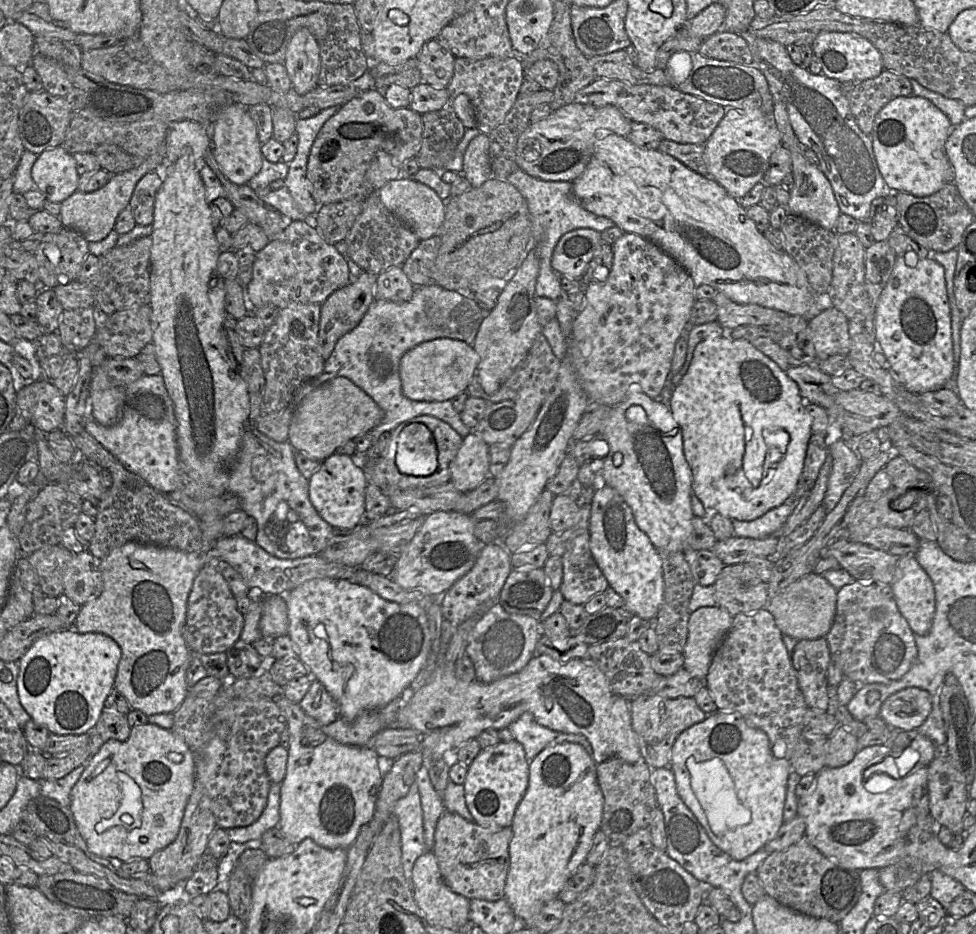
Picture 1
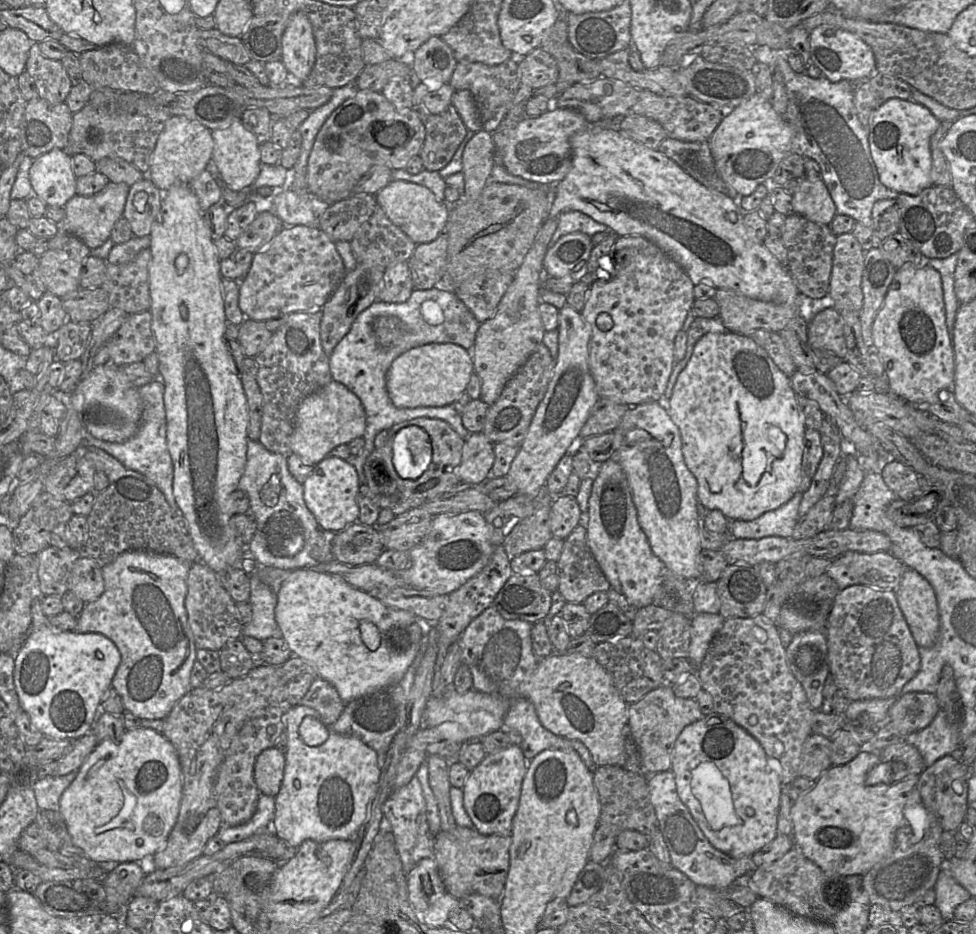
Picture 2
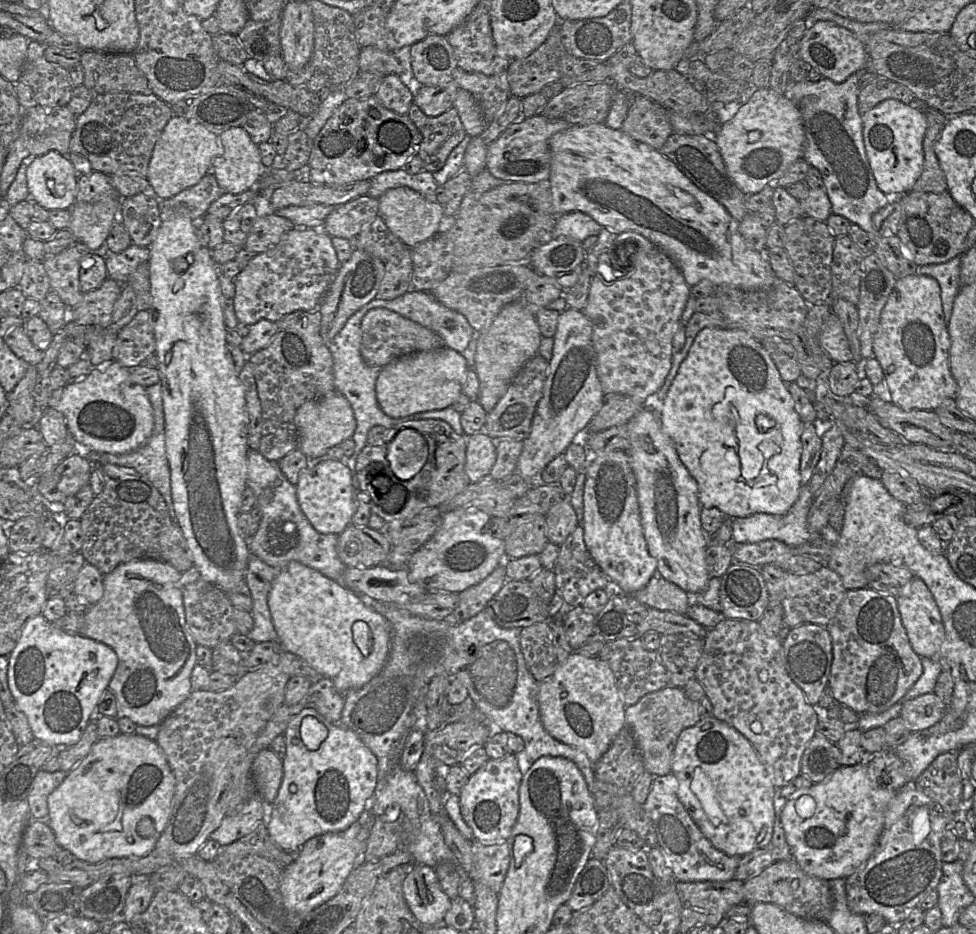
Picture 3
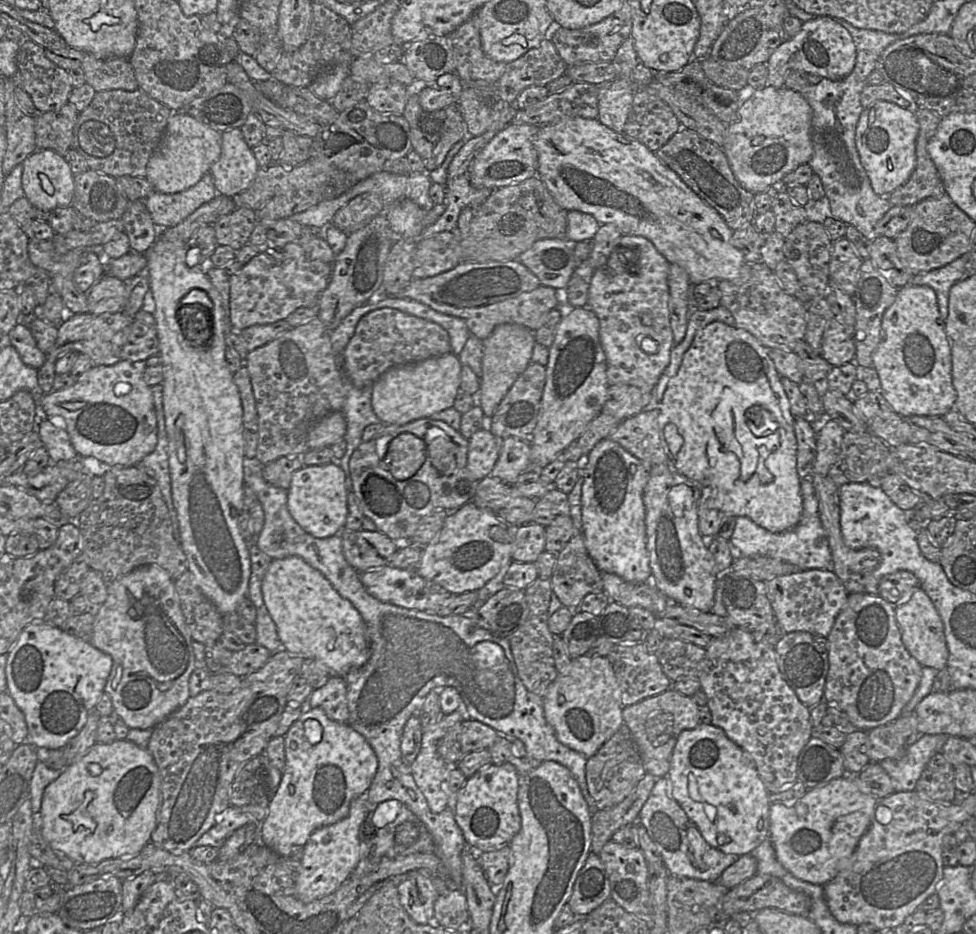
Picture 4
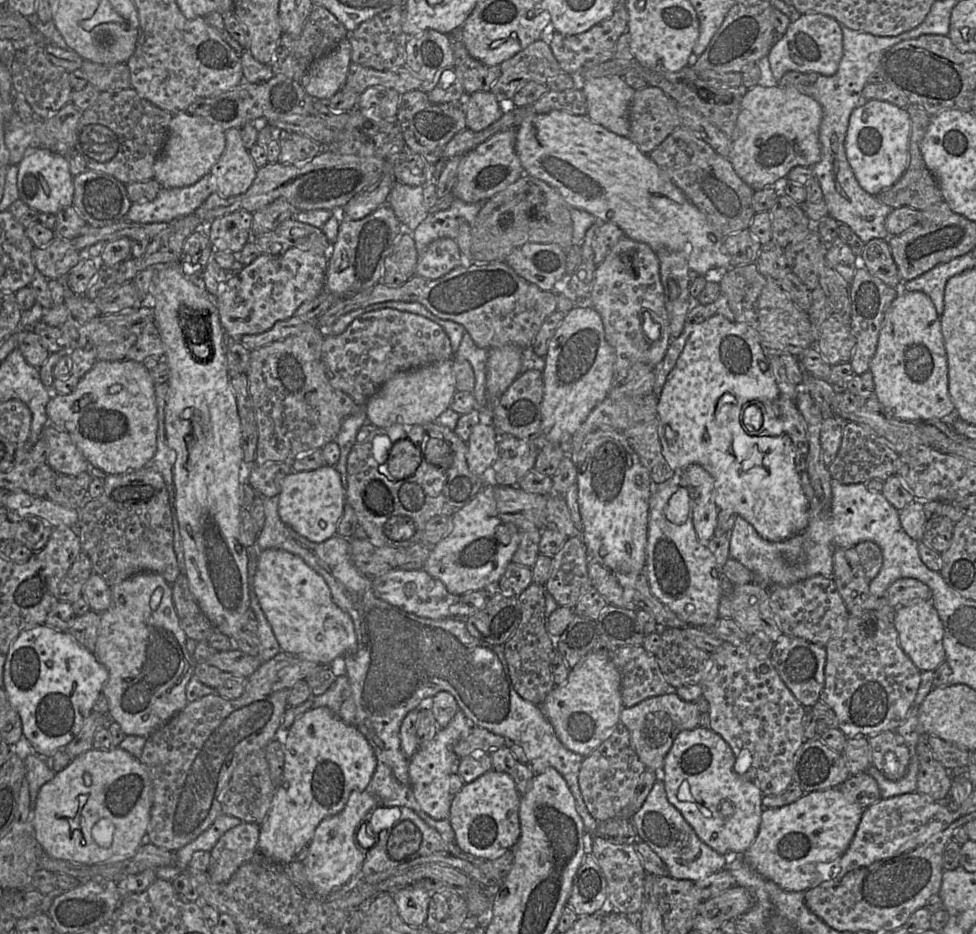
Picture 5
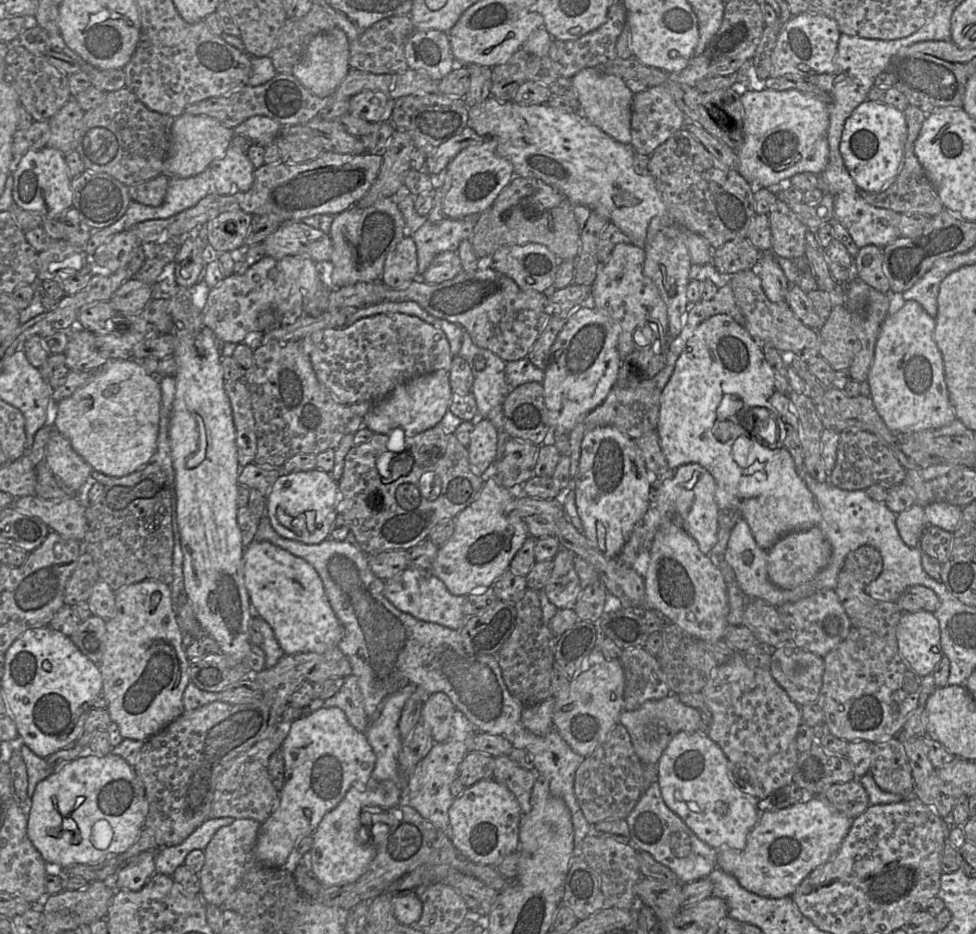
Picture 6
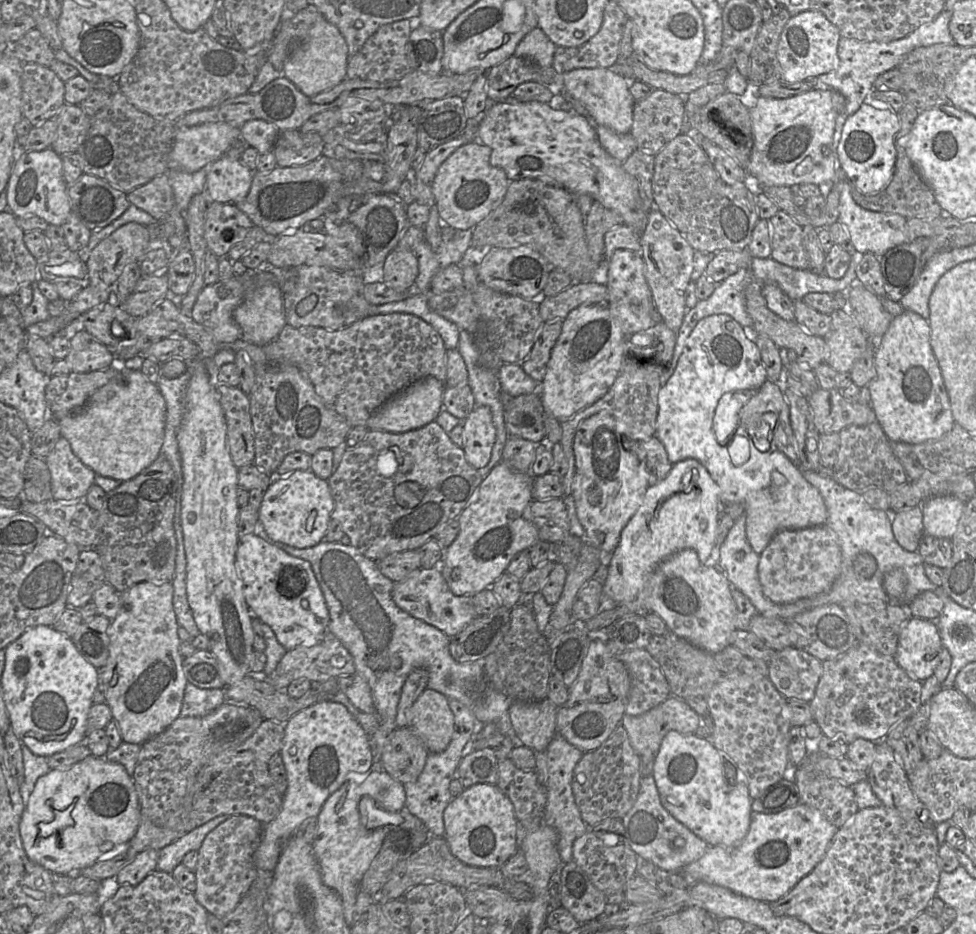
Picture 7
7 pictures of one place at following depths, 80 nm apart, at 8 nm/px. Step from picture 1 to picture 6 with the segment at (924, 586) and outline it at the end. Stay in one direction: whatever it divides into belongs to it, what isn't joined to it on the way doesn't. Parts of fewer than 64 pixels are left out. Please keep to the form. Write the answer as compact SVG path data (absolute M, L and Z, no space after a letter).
M904 612L896 637L899 653L920 677L931 674L944 655L939 622L932 612Z

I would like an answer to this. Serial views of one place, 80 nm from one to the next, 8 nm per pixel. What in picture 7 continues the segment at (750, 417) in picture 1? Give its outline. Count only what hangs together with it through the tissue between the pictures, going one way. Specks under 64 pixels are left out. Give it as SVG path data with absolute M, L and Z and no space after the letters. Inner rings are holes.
M714 314L701 319L687 338L683 352L669 380L658 393L658 416L655 436L663 443L669 461L675 464L692 458L698 460L720 488L722 506L741 503L745 507L746 537L757 554L761 554L773 536L785 529L804 529L826 525L828 512L820 492L802 476L802 470L779 450L761 452L750 441L750 436L740 425L729 445L720 445L713 434L712 424L719 399L726 392L751 392L767 381L767 371L755 333L741 326L727 314ZM774 476L783 476L786 483L770 493Z

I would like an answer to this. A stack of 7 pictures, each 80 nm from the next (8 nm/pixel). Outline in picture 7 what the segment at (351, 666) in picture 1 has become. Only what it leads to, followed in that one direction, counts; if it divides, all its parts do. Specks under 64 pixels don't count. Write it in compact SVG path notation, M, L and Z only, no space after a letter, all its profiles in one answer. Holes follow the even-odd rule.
M252 533L241 536L236 551L236 568L243 582L246 603L254 618L267 624L278 642L286 649L297 646L312 646L327 633L329 611L308 561L286 553L273 542L268 542ZM285 568L298 569L305 579L305 588L298 595L287 597L280 591L280 577Z

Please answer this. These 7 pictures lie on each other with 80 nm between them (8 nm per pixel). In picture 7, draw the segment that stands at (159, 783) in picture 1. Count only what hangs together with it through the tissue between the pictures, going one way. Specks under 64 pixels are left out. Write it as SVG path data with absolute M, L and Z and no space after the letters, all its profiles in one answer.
M90 755L67 769L52 769L38 778L21 816L19 831L24 850L30 860L43 866L53 874L72 875L79 874L82 869L92 866L96 862L112 858L118 849L124 847L134 837L141 818L142 815L133 778L127 773L124 766L119 763L109 762L105 758L97 758Z

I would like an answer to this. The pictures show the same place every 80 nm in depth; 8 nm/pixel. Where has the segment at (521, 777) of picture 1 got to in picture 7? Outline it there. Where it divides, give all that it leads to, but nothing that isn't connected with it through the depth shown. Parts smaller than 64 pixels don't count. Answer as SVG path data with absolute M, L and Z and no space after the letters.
M477 783L464 788L445 808L443 821L451 853L469 866L500 868L519 849L513 804L497 785Z

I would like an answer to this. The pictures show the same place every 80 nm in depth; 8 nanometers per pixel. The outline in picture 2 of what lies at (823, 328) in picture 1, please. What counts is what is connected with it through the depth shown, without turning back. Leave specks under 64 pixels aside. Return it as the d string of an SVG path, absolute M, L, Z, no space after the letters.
M827 307L816 313L808 323L808 341L810 347L826 349L845 360L847 348L839 311Z

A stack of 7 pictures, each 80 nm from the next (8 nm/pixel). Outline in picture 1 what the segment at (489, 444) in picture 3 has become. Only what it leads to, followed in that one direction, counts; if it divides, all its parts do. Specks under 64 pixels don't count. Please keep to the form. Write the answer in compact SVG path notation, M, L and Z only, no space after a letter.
M470 432L450 464L450 482L462 494L476 489L489 476L489 445Z

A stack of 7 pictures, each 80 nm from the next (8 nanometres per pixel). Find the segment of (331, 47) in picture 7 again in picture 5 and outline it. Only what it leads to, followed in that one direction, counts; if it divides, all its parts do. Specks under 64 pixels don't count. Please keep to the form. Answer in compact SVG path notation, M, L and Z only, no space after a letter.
M345 38L330 53L311 63L301 85L312 97L329 100L345 85L351 62L351 44Z

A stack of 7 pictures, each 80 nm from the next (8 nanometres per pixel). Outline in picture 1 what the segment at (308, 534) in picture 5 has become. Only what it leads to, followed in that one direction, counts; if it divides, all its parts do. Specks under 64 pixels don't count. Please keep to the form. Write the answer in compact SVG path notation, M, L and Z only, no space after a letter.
M339 454L329 456L310 477L308 485L312 506L334 530L351 530L364 522L367 482L363 470L352 457Z

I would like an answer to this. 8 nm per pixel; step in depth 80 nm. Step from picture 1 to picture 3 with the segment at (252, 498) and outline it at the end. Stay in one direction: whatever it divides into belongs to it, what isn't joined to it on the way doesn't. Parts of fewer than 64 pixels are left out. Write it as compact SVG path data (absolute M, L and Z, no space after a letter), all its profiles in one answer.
M249 450L247 459L246 485L252 489L261 511L259 529L248 541L250 554L277 569L297 561L342 583L346 566L338 557L338 535L321 534L313 528L300 509L295 485L287 480L277 462L267 460L258 450Z

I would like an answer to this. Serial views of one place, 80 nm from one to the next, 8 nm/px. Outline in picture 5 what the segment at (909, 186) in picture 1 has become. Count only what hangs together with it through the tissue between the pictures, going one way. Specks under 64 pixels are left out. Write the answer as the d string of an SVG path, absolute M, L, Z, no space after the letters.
M870 100L851 113L845 138L847 160L864 191L877 196L892 187L909 162L911 119L906 109L880 100Z

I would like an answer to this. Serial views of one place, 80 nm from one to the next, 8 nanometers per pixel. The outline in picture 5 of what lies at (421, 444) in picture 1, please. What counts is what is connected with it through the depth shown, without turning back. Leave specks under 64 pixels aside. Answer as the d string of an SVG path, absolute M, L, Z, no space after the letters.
M408 438L396 440L386 461L389 478L393 481L412 476L421 463L419 449Z

